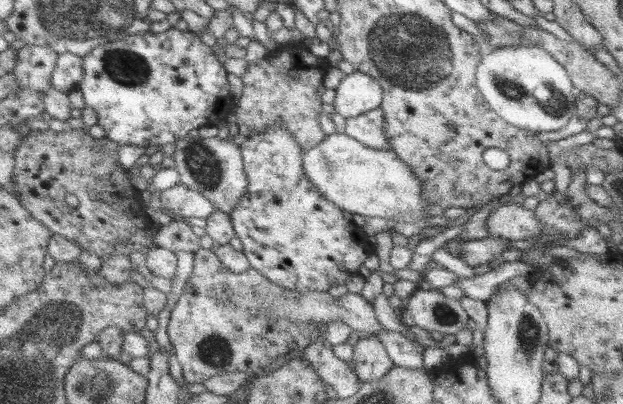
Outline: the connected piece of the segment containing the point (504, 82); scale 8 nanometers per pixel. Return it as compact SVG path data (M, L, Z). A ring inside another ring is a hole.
M505 46L485 50L478 85L487 102L507 122L536 133L565 128L575 113L575 99L580 92L573 86L565 68L539 46Z

